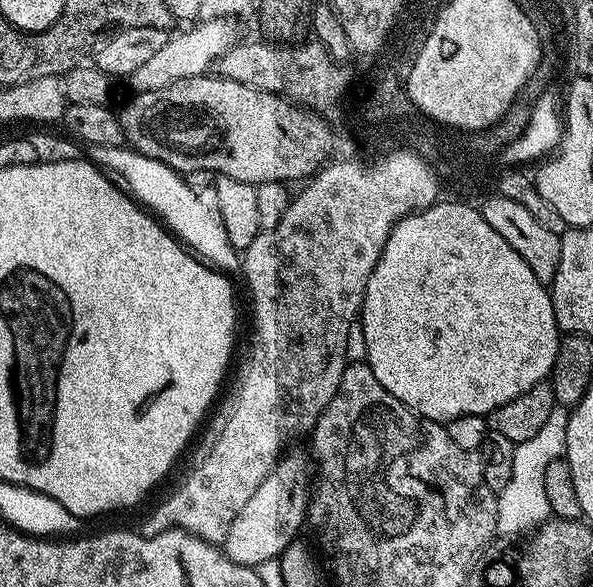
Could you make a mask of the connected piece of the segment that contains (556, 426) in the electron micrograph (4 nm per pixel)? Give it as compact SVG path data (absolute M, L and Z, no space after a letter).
M556 407L545 426L541 427L529 441L516 443L513 458L513 474L509 474L509 482L505 490L497 494L496 533L503 536L519 536L530 533L551 516L549 498L545 498L545 470L549 462L560 459L567 451L567 417L566 407Z

